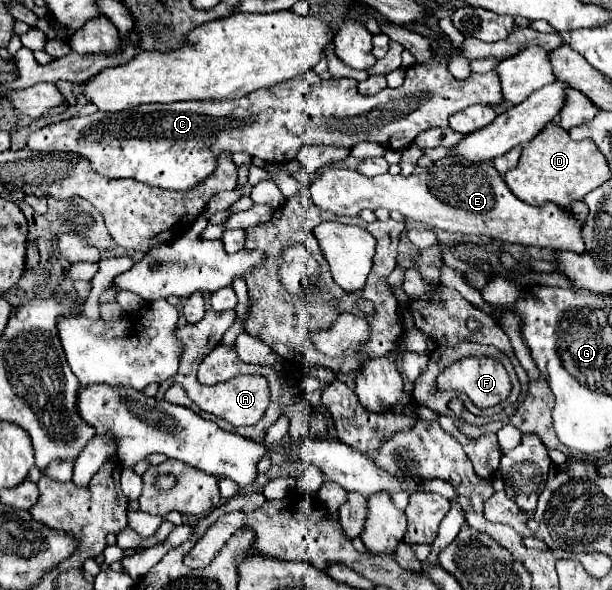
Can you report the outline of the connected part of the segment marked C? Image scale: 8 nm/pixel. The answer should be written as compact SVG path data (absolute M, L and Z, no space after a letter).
M436 53L436 61L430 65L416 63L406 69L406 79L396 89L382 89L376 95L360 95L354 79L330 79L318 85L308 85L302 77L294 77L272 89L256 89L240 99L226 101L174 101L174 103L144 103L118 113L96 111L88 117L72 117L60 123L46 125L34 131L28 139L28 149L44 153L76 153L90 163L90 167L104 177L132 177L148 185L156 185L172 191L188 191L202 183L218 167L220 153L248 153L266 163L288 163L296 159L302 145L336 145L348 147L362 141L378 143L386 149L402 151L414 143L420 131L434 127L448 127L448 117L474 103L496 105L502 101L500 81L494 71L486 75L472 73L466 81L456 81L448 71L444 57Z

